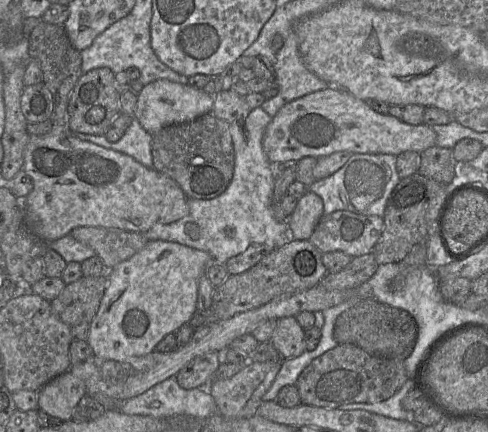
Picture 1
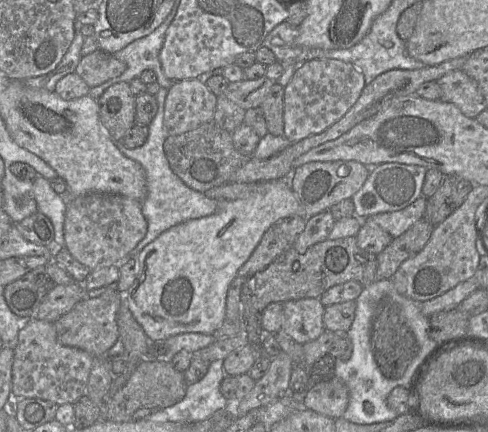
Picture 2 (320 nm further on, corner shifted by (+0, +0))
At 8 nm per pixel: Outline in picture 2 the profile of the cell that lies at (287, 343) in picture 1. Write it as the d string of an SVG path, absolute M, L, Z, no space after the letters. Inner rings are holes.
M319 298L284 302L282 331L297 343L315 340L325 331L324 310Z

